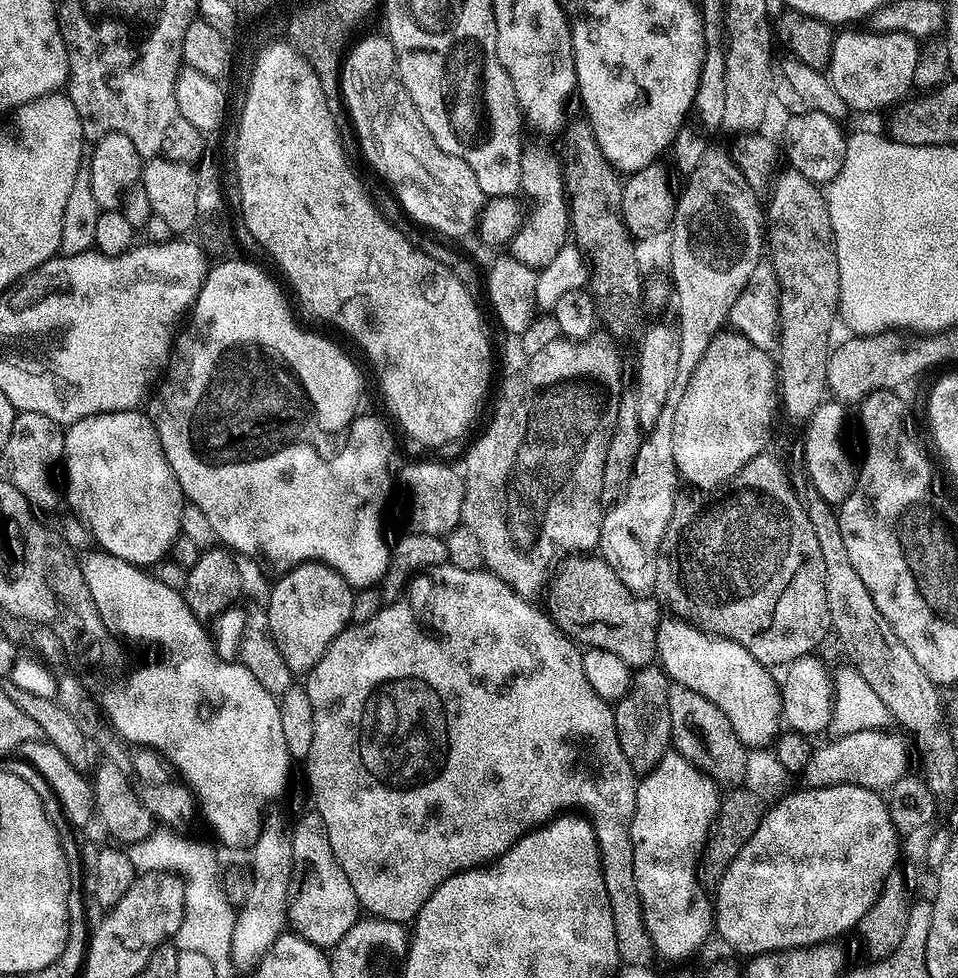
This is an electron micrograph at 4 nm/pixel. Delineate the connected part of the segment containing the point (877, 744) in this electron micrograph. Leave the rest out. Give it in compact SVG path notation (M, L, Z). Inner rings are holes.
M864 730L846 736L836 736L821 748L820 745L813 747L810 762L806 762L802 773L803 787L829 788L839 784L853 784L875 792L891 790L909 771L909 745L907 743L904 745L898 737L890 733L882 730L878 736L872 736L872 731Z

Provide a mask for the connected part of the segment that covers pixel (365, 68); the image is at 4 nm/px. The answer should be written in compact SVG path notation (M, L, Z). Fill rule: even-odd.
M387 35L364 36L358 40L343 53L340 94L369 166L384 176L405 214L413 216L418 223L444 236L471 233L486 201L474 170L462 158L446 154L434 142L434 134L426 130L426 122L422 122L402 82L396 51Z

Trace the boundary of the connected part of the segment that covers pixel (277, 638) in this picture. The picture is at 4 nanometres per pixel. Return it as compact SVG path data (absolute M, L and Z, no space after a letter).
M315 562L289 568L279 579L272 584L266 605L272 637L293 674L307 674L326 654L330 642L352 623L354 589L335 568Z

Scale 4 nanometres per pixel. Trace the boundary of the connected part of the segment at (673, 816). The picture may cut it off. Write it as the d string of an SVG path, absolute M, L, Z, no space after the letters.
M669 750L658 766L639 777L632 819L634 882L638 882L646 930L657 957L680 960L698 951L708 935L713 935L714 904L696 881L696 865L721 799L716 781L675 750Z

